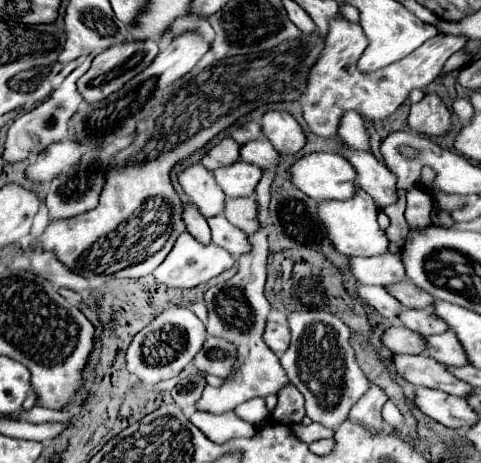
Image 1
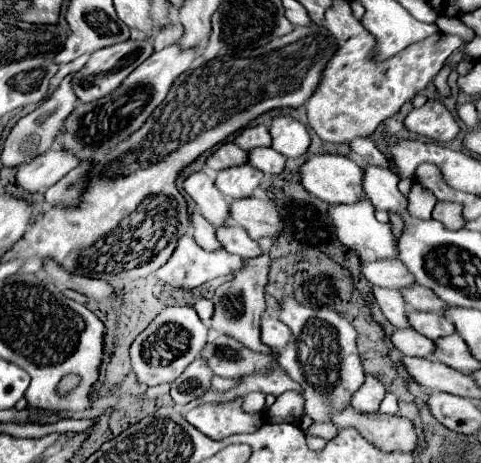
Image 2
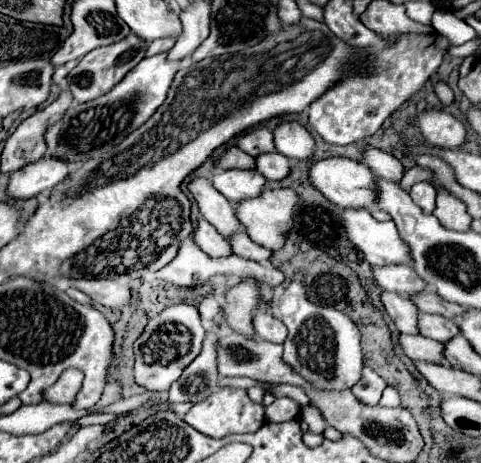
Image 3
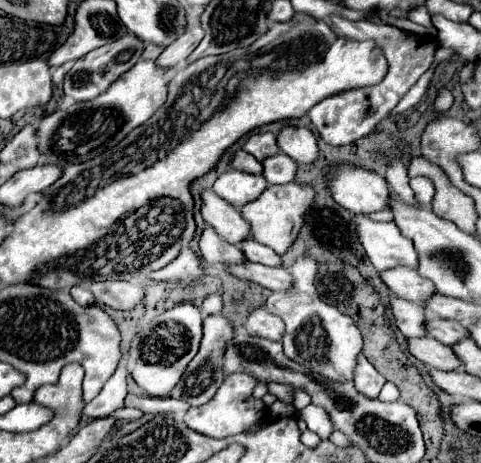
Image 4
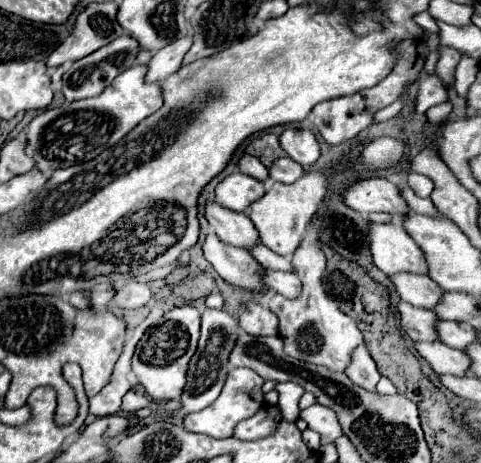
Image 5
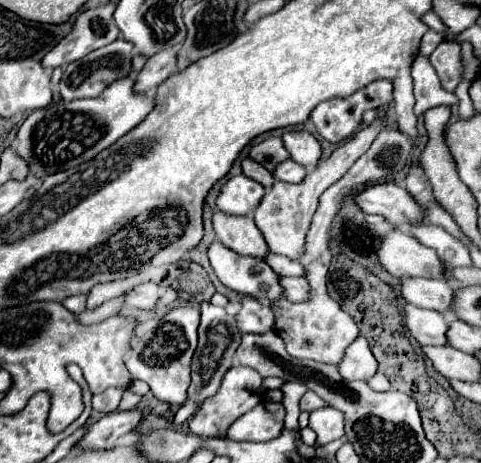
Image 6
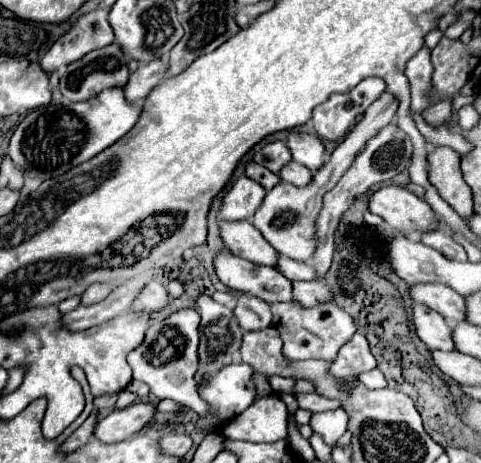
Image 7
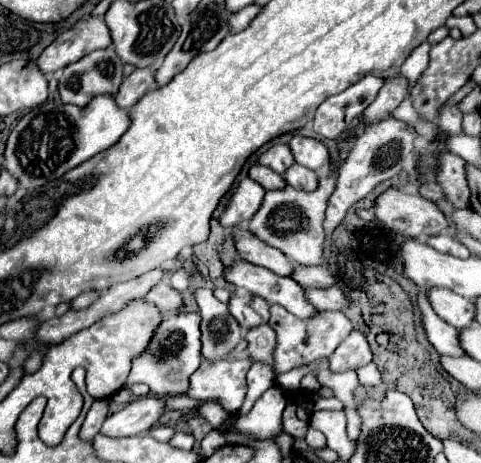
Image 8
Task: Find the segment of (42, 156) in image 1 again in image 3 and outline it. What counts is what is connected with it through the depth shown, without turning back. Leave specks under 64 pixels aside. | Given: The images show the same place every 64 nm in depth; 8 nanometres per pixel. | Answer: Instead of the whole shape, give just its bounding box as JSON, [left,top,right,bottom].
[8,156,70,198]

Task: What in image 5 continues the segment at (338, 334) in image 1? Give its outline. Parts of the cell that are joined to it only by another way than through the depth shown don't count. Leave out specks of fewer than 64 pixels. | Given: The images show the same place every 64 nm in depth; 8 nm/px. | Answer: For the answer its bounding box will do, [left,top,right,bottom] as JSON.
[268,212,362,374]

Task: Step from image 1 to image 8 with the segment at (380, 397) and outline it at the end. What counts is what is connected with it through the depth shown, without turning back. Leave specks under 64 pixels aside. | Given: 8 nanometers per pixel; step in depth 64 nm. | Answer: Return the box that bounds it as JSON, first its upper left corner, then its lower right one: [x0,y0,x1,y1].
[330,330,372,372]

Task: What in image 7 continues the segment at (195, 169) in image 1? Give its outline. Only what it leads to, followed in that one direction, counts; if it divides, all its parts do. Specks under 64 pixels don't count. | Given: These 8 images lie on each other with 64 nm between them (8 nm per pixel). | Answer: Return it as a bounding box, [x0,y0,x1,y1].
[220,220,278,266]

